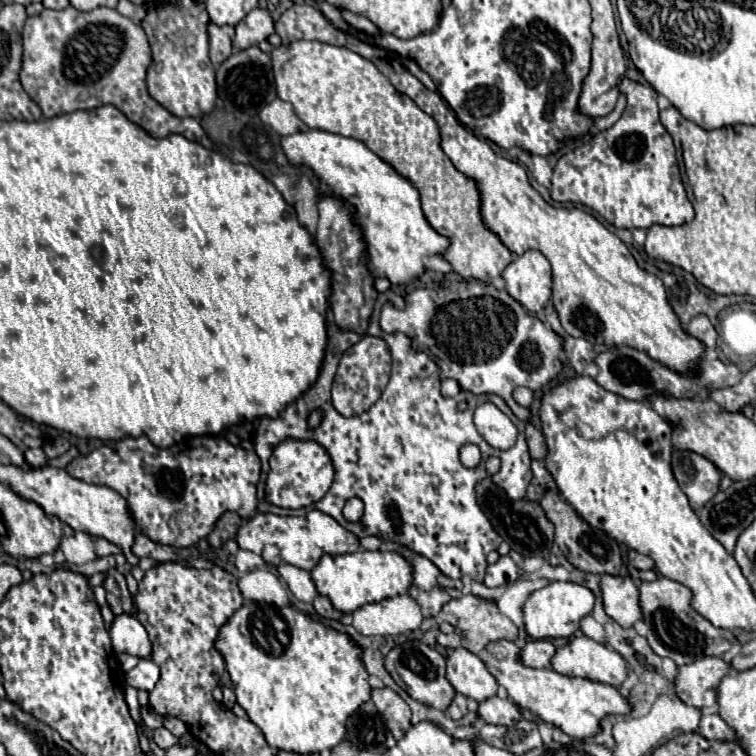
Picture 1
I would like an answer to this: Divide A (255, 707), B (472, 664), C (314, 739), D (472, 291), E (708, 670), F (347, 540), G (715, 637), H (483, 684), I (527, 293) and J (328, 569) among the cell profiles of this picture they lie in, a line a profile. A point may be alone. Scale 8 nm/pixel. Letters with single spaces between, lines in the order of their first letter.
A C
B H
D
E
F
G
I
J

